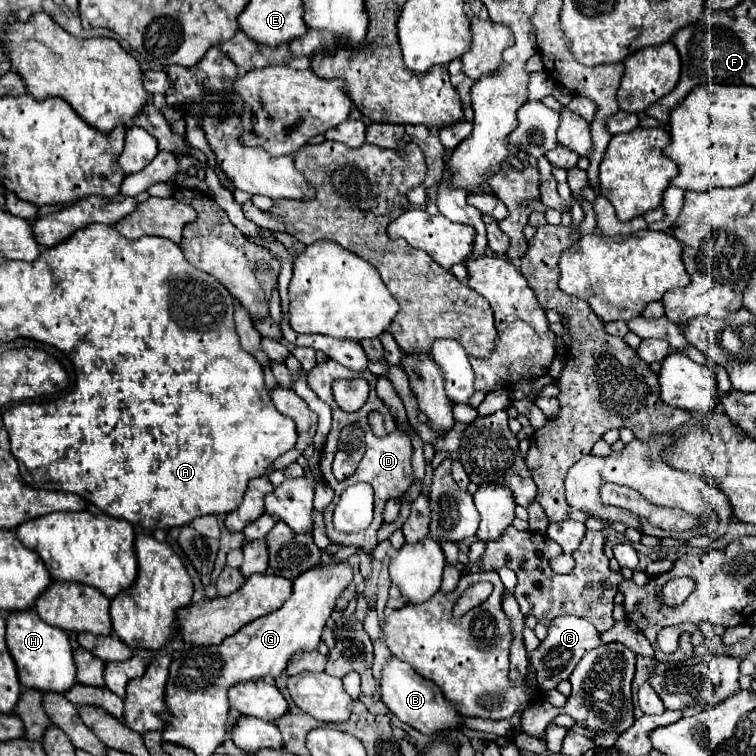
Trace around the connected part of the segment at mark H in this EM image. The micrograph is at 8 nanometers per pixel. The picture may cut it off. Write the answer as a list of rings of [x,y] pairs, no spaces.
[[[35,609],[15,611],[7,615],[7,647],[15,659],[17,675],[23,687],[65,693],[75,685],[75,663],[67,633],[45,623]]]

